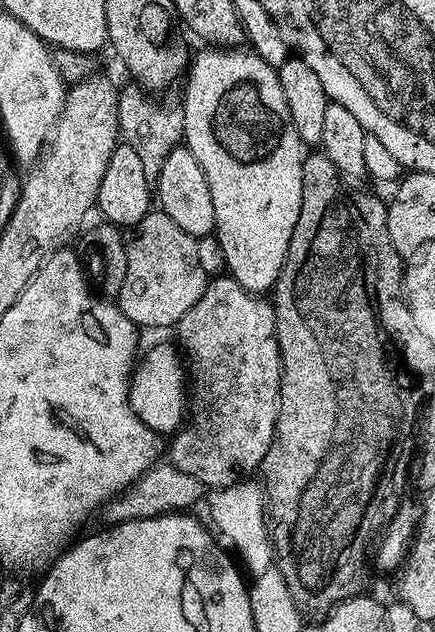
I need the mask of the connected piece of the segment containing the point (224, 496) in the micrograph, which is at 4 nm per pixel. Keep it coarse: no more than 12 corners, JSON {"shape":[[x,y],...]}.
{"shape":[[249,478],[208,493],[214,529],[252,577],[273,566],[264,487]]}

